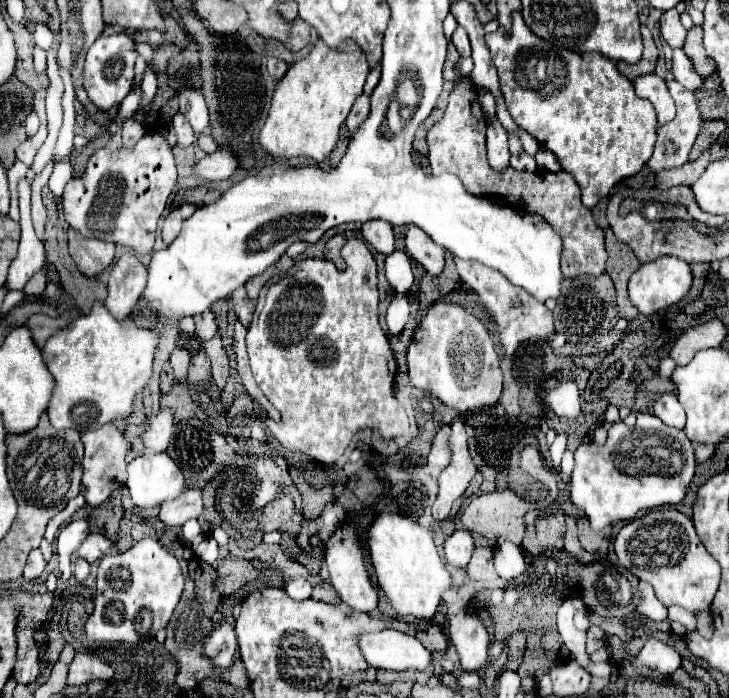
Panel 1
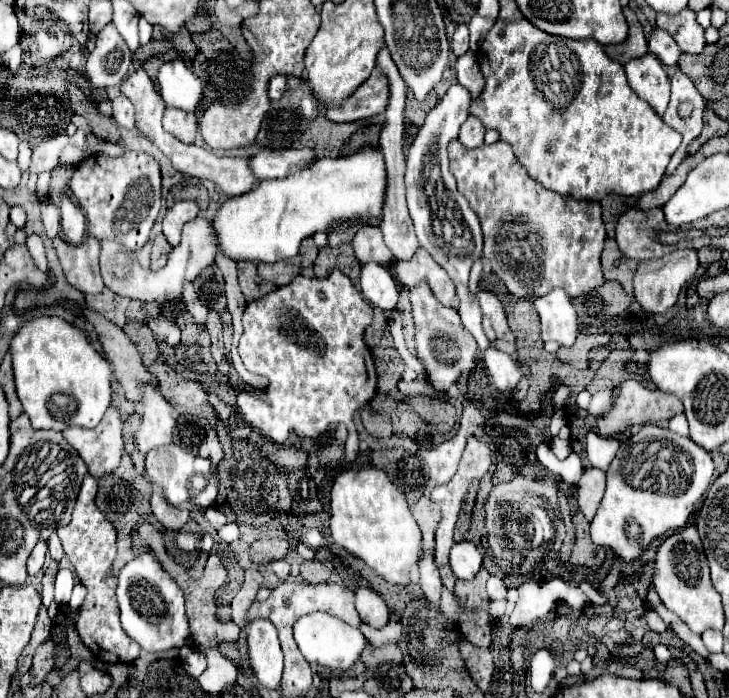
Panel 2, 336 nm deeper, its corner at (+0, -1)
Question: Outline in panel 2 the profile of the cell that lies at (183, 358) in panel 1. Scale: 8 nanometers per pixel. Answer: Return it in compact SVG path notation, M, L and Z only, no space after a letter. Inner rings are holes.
M158 315L155 319L148 318L147 325L154 331L154 335L162 337L170 347L176 347L180 343L180 329L170 317Z

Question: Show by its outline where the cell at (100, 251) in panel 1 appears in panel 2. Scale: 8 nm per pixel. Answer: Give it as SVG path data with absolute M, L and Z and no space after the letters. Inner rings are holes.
M86 235L80 245L70 245L64 239L54 239L54 249L58 251L66 281L86 293L100 293L104 289L104 281L100 275L98 255L100 255L100 243L98 239Z

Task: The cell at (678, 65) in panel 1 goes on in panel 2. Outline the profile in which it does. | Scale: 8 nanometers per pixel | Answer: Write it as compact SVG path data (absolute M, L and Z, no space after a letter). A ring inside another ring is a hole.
M654 29L648 37L648 51L654 53L664 65L678 65L678 57L680 57L680 49L676 45L676 41L670 37L670 33L662 31L662 29Z

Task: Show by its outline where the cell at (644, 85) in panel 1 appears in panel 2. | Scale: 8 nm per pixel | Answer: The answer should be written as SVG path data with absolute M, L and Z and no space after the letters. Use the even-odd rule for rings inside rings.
M646 53L646 57L628 61L624 69L634 93L650 103L658 115L664 115L670 99L670 81L658 57Z

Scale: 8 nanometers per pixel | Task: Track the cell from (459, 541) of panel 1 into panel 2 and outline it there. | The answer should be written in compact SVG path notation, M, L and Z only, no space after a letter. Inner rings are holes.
M460 541L452 545L450 551L450 569L456 579L474 579L482 567L482 553L472 541Z

